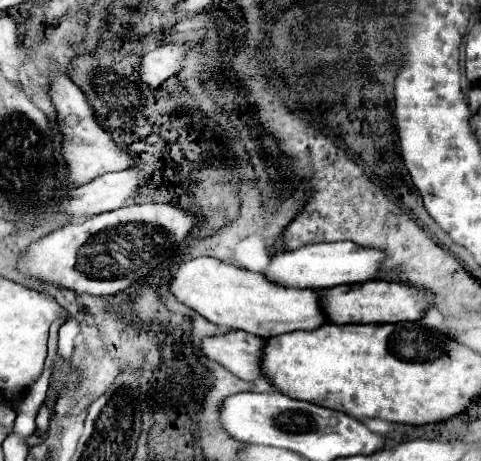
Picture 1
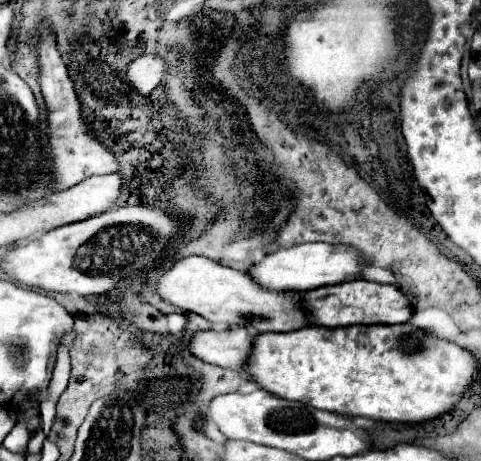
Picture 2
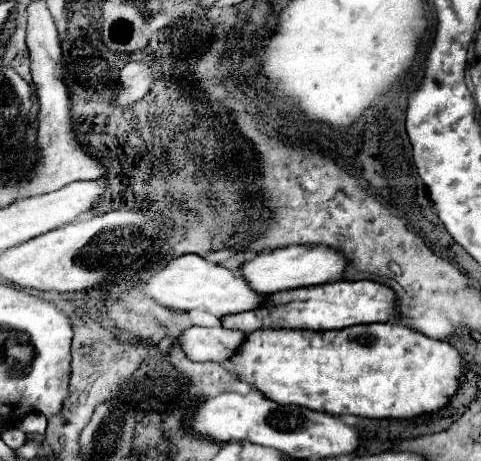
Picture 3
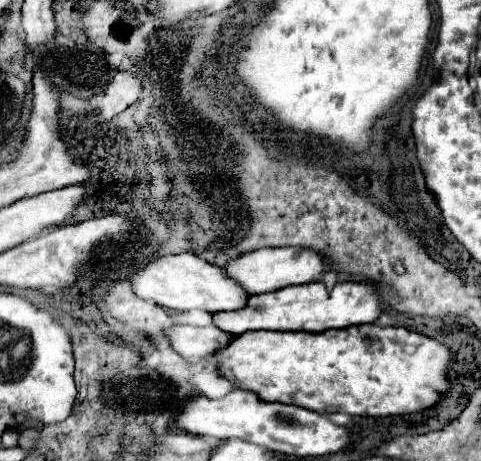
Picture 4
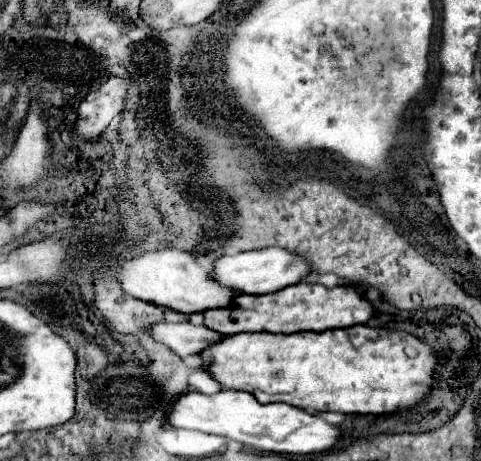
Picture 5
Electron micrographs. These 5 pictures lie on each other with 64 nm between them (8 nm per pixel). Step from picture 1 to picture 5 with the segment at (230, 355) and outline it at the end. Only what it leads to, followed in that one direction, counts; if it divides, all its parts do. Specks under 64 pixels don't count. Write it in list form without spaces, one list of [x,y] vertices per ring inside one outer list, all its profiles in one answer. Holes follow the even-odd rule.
[[[156,322],[144,328],[144,332],[154,338],[156,342],[168,346],[178,356],[186,358],[192,354],[202,352],[204,348],[216,344],[220,340],[220,334],[206,328],[206,326],[194,326],[192,322]]]

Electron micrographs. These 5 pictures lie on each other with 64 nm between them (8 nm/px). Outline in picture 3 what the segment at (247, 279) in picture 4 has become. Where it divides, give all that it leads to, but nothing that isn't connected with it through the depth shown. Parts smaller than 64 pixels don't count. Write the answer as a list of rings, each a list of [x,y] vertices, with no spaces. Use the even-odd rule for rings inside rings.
[[[286,246],[256,254],[254,258],[242,264],[238,274],[242,274],[242,278],[254,292],[268,296],[272,292],[288,288],[304,288],[304,286],[324,284],[330,280],[340,280],[344,270],[346,270],[346,258],[328,246]]]

